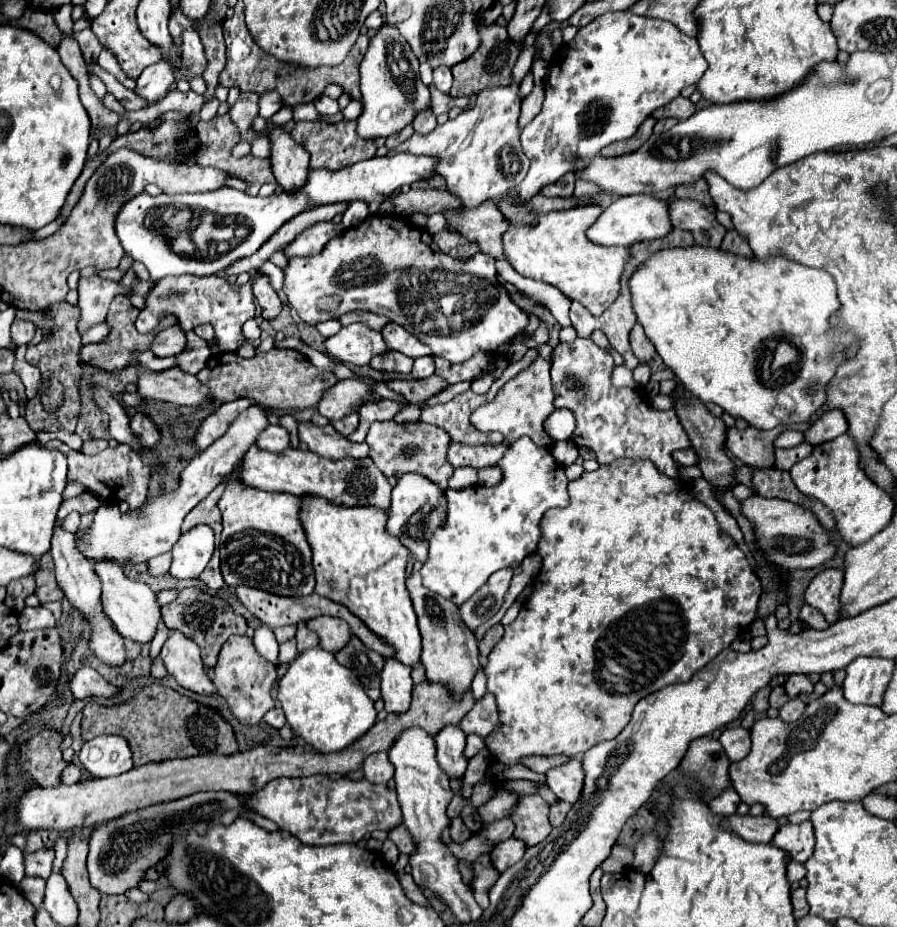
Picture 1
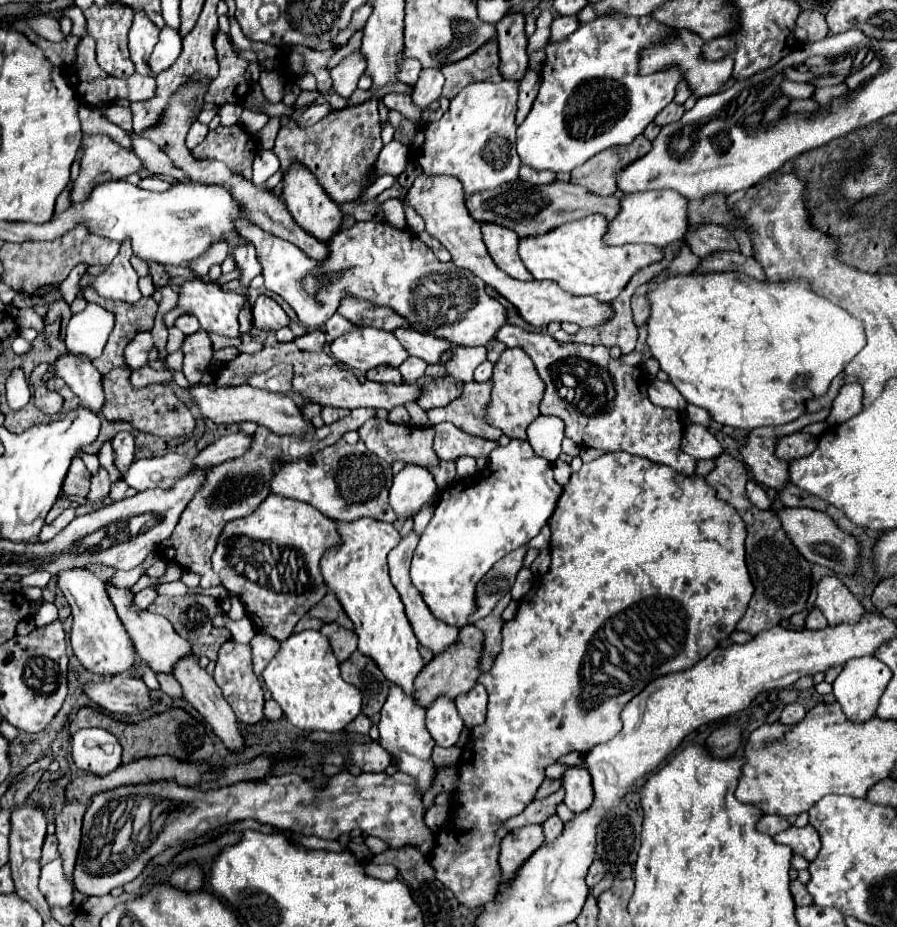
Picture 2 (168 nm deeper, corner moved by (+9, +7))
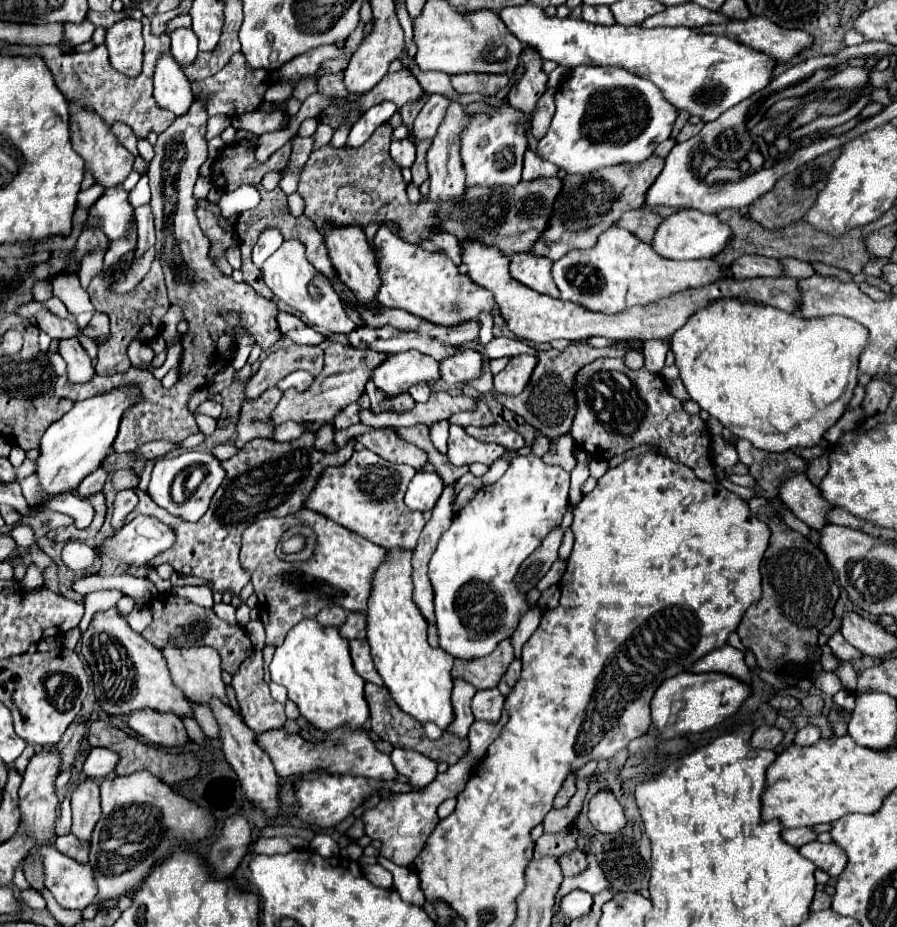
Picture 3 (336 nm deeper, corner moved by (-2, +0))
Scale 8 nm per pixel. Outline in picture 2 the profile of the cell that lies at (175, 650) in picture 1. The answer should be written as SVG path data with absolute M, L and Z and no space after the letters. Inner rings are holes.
M189 656L189 660L179 660L177 662L177 668L175 668L175 678L179 680L179 684L183 686L183 696L185 700L203 716L203 720L213 728L213 734L225 744L227 750L235 752L235 754L241 754L247 746L245 746L245 740L239 732L239 724L237 724L237 718L231 710L231 706L227 704L227 700L223 698L221 694L221 688L215 684L215 680L199 666L199 658L197 656Z

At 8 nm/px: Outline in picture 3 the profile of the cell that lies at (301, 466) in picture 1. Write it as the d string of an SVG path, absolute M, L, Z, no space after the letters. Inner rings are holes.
M362 449L362 451L354 451L352 457L348 459L348 463L338 465L338 467L328 467L322 471L320 479L316 481L316 487L312 489L312 493L306 497L304 507L312 509L316 513L322 513L324 517L336 521L338 525L366 537L368 541L380 545L380 547L408 547L414 549L418 535L424 527L424 519L420 511L412 511L404 505L402 497L406 493L408 481L414 477L414 469L408 465L394 465L388 463L386 459L382 459L380 455Z

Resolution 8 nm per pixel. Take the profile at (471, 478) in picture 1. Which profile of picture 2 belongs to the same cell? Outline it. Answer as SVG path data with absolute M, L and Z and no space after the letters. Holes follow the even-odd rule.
M461 456L457 460L457 478L465 478L465 476L471 476L475 474L475 460L471 456Z

